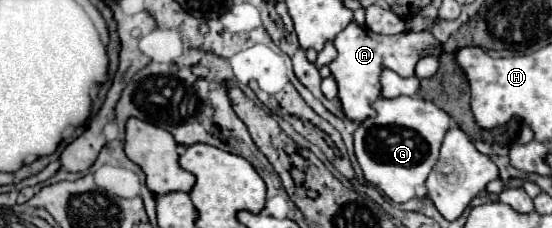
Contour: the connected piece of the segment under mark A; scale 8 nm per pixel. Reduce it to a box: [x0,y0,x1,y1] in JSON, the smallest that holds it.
[330,21,442,123]

